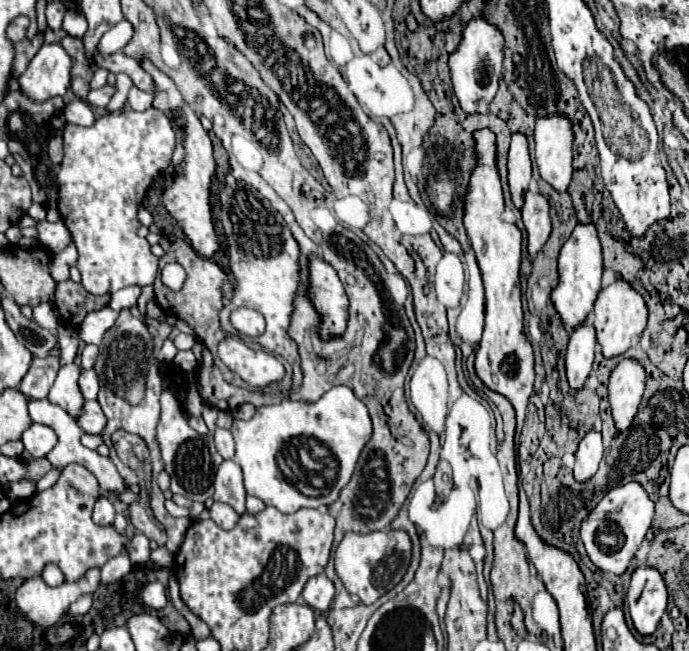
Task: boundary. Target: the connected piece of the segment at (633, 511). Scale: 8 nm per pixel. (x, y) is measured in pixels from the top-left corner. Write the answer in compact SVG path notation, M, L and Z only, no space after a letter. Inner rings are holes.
M631 481L621 487L613 487L599 503L597 507L587 515L587 519L581 525L581 539L587 549L589 559L605 573L621 575L629 561L633 559L637 547L641 545L647 529L653 521L653 501L647 495L647 491L641 487L641 483Z

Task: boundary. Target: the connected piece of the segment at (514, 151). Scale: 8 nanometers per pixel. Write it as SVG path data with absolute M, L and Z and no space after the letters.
M517 131L511 137L511 147L509 147L509 189L511 189L511 199L517 209L523 205L525 191L531 181L531 157L529 157L529 143L527 135Z

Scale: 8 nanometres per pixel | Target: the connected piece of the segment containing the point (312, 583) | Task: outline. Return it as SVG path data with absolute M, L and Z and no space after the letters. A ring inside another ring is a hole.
M325 573L317 575L317 577L311 577L301 593L301 601L307 603L309 607L313 607L315 611L319 613L327 613L329 611L329 605L335 597L335 587L333 583L327 579Z

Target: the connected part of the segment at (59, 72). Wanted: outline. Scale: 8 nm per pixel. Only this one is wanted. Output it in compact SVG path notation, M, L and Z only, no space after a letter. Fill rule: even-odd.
M45 43L39 53L31 59L27 71L19 77L23 93L35 101L65 95L69 87L71 57L61 43Z

